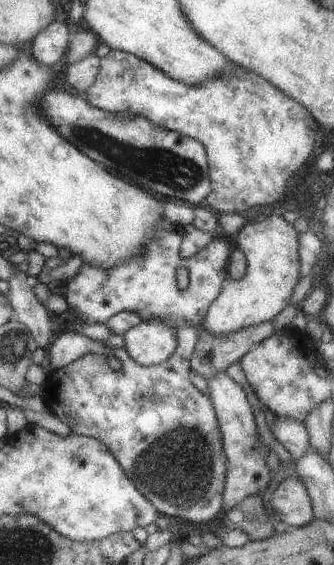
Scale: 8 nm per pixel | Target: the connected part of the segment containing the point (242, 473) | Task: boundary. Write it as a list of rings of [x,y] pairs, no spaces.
[[[216,372],[205,379],[208,386],[207,396],[218,422],[222,453],[225,457],[224,487],[221,491],[221,511],[219,513],[219,516],[222,517],[222,513],[240,503],[245,497],[262,495],[272,475],[266,466],[265,455],[258,448],[260,442],[254,425],[254,416],[242,388],[228,378],[225,372]]]

